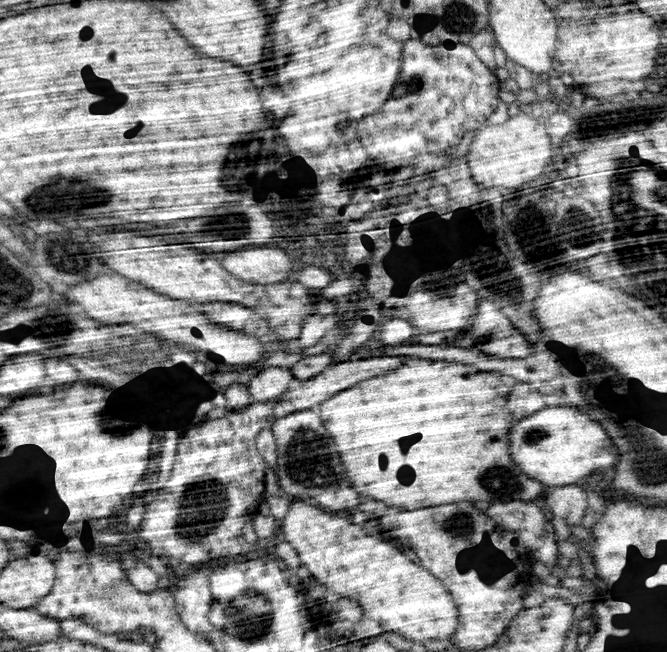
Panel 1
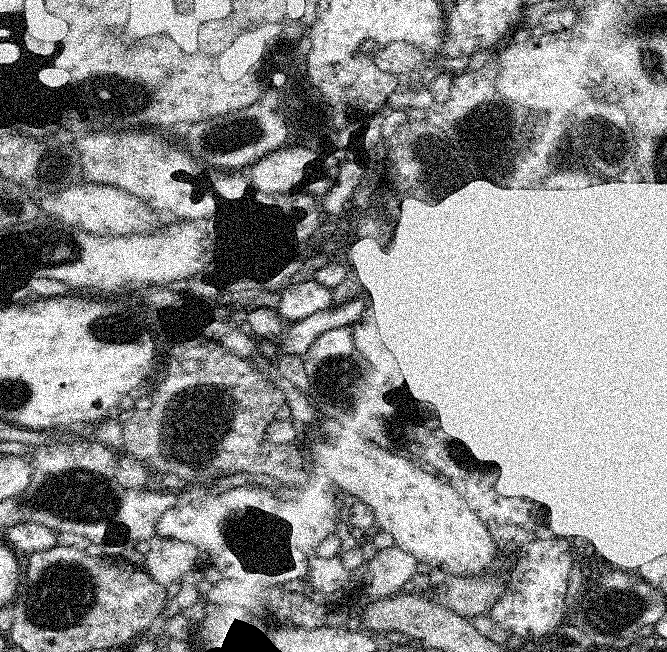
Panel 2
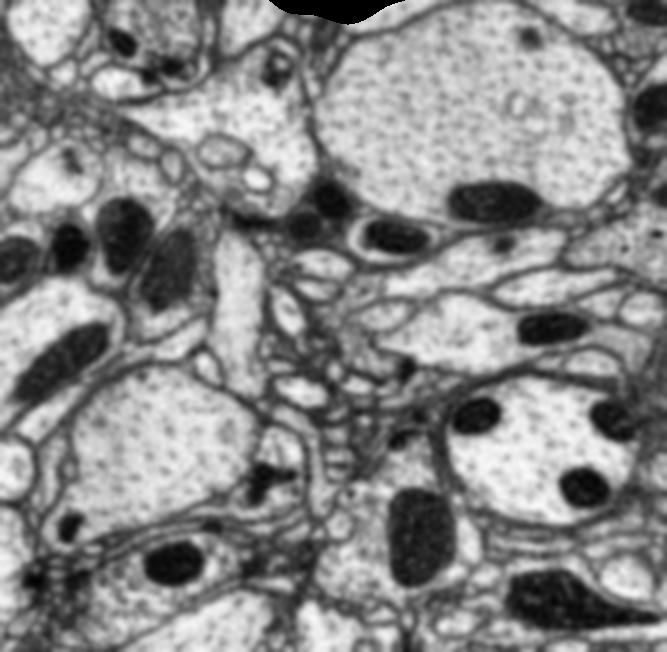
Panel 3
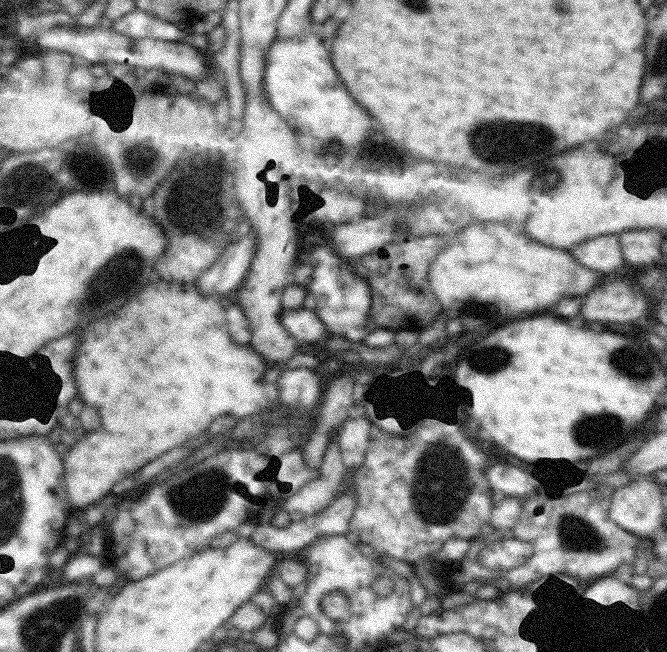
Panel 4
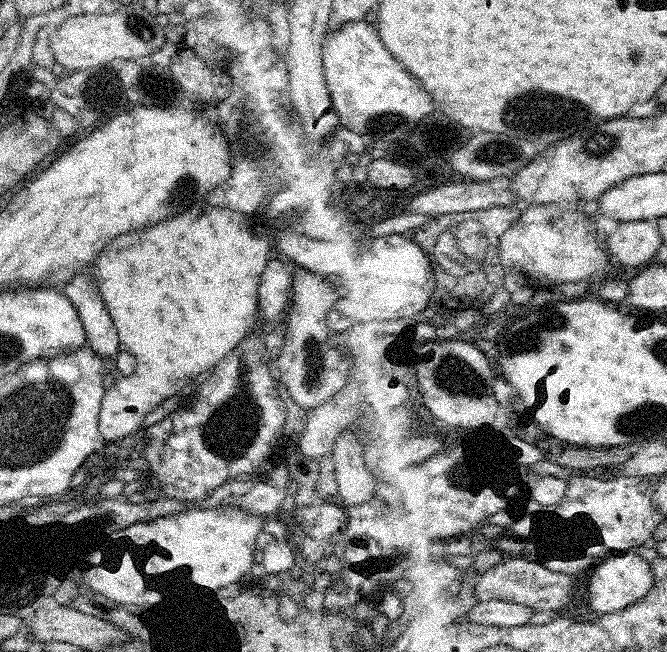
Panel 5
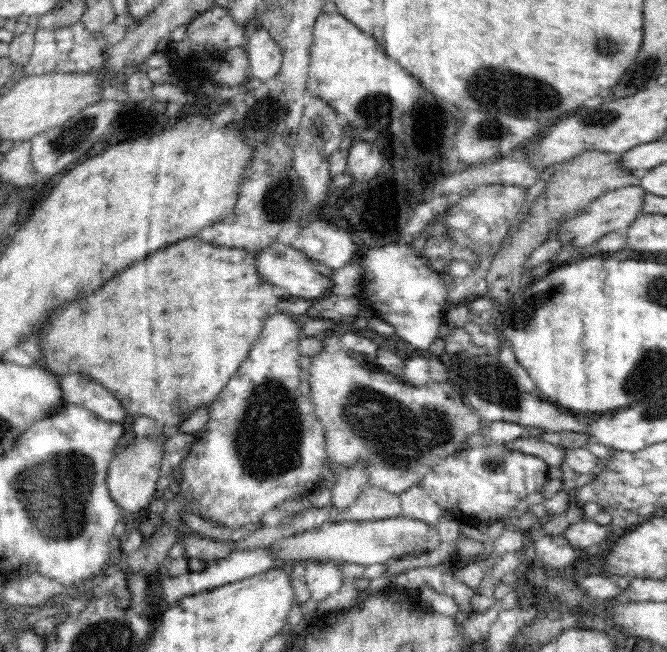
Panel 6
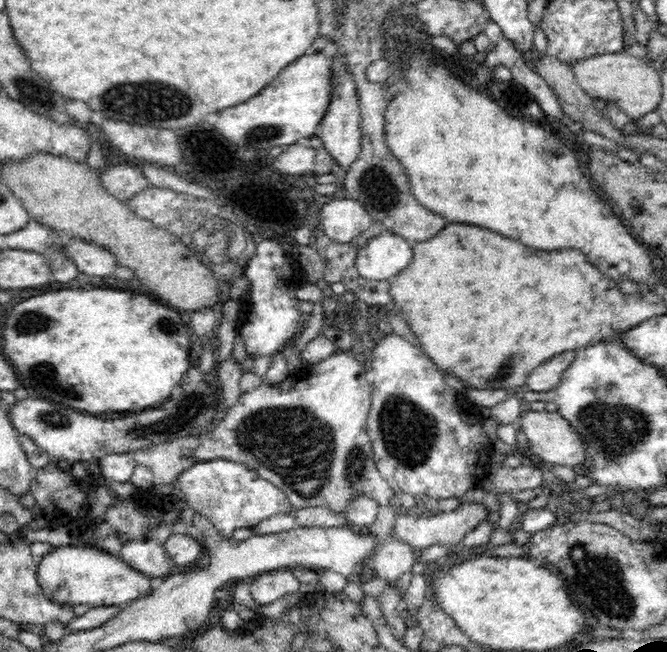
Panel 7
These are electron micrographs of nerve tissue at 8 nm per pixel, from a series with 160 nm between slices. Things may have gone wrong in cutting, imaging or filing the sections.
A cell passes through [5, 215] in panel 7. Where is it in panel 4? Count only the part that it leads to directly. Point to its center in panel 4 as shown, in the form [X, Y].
[643, 249]

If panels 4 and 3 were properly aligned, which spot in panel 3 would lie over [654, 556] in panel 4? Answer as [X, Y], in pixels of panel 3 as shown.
[650, 623]

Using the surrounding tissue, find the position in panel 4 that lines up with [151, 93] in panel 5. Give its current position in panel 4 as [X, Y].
[86, 167]

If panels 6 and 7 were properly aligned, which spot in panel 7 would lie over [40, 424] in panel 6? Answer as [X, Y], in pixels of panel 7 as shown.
[620, 375]

